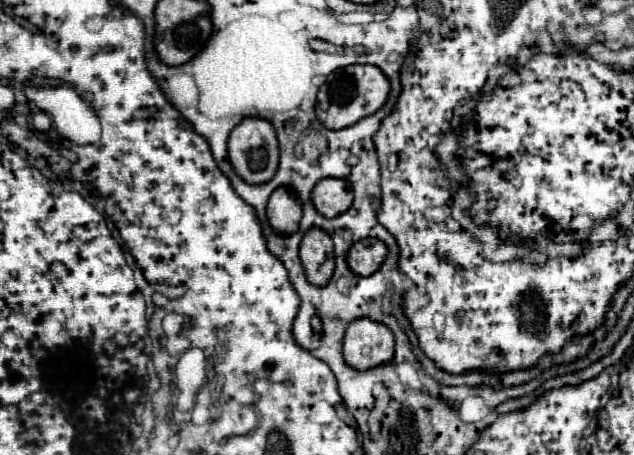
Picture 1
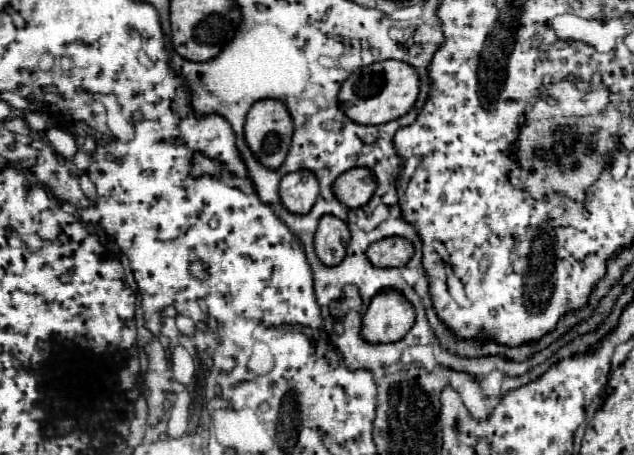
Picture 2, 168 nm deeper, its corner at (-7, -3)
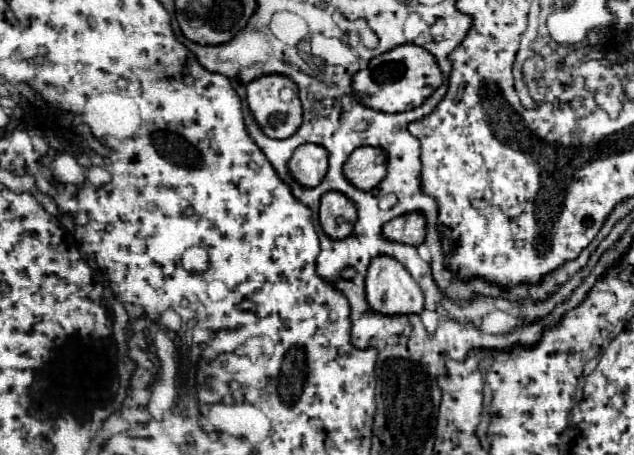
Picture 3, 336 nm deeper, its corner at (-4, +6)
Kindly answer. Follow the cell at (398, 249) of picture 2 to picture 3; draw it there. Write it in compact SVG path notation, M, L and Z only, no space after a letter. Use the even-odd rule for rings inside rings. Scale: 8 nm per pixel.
M410 213L410 215L388 221L382 229L382 237L386 241L418 247L424 241L424 227L426 227L424 217L420 213Z

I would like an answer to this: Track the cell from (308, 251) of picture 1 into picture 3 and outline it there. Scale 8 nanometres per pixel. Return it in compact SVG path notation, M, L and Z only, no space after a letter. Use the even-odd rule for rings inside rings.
M326 193L320 203L318 221L330 239L346 239L356 223L356 207L342 193Z

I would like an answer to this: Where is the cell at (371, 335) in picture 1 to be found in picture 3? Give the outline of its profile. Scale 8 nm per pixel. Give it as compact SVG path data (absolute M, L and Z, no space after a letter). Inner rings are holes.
M374 257L366 275L366 299L376 313L384 315L420 315L424 309L424 295L404 265L392 257Z

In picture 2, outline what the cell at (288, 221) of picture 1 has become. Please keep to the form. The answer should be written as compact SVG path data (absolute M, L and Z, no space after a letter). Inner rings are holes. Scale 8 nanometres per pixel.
M311 170L289 172L281 178L279 194L287 210L293 214L307 214L319 198L319 182Z

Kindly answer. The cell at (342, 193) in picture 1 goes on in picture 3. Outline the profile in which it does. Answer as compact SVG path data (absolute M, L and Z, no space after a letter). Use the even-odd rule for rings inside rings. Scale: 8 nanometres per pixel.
M358 147L344 163L344 177L360 191L374 189L386 173L386 153L376 147Z

